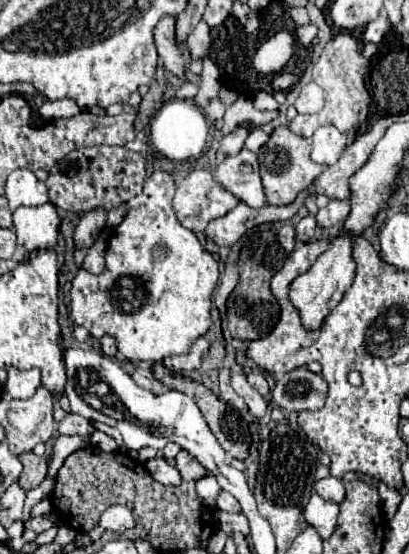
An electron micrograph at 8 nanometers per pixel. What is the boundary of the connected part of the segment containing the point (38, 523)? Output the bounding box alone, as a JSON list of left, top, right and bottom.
[24,515,52,533]

